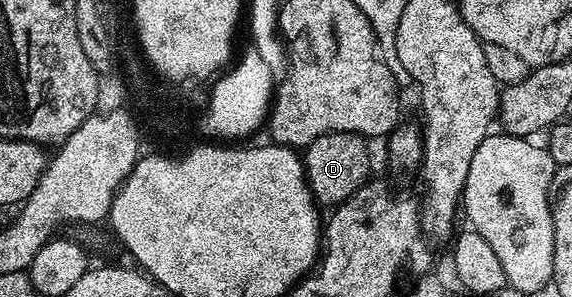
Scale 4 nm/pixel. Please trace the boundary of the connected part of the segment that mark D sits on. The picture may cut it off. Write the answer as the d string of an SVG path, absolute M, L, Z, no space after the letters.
M330 131L317 141L313 141L302 152L303 169L307 173L307 184L311 187L311 195L315 198L316 204L323 209L334 209L344 203L351 195L356 195L368 182L371 171L371 151L367 148L368 140L354 131Z

